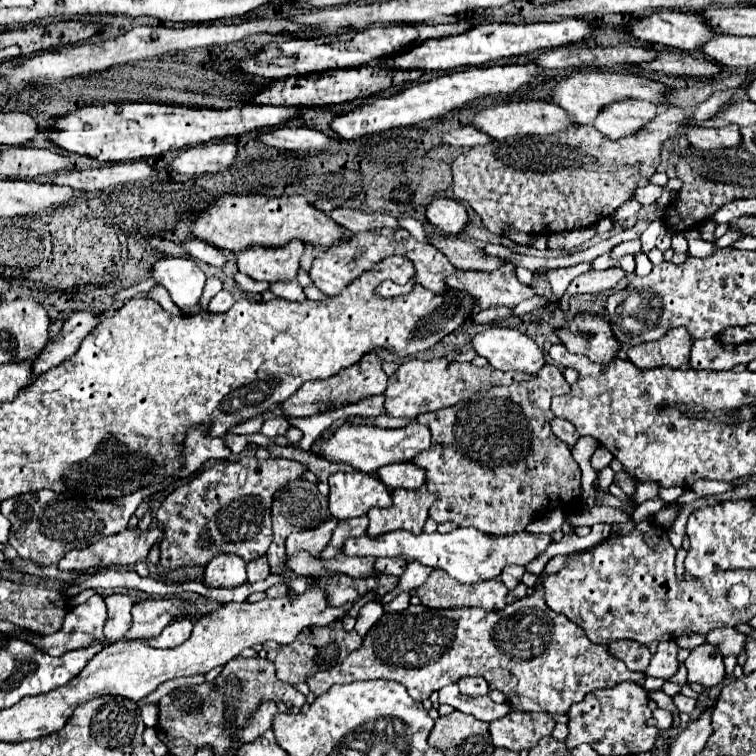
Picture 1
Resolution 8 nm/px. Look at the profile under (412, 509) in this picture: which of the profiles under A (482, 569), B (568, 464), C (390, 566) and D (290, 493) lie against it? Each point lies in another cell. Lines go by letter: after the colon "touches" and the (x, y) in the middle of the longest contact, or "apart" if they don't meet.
A: touches (393, 530)
B: touches (433, 502)
C: apart
D: apart

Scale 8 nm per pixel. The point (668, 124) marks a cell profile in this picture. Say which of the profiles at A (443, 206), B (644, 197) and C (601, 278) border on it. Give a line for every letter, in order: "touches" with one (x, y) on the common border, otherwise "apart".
A: touches (462, 202)
B: touches (639, 188)
C: apart

